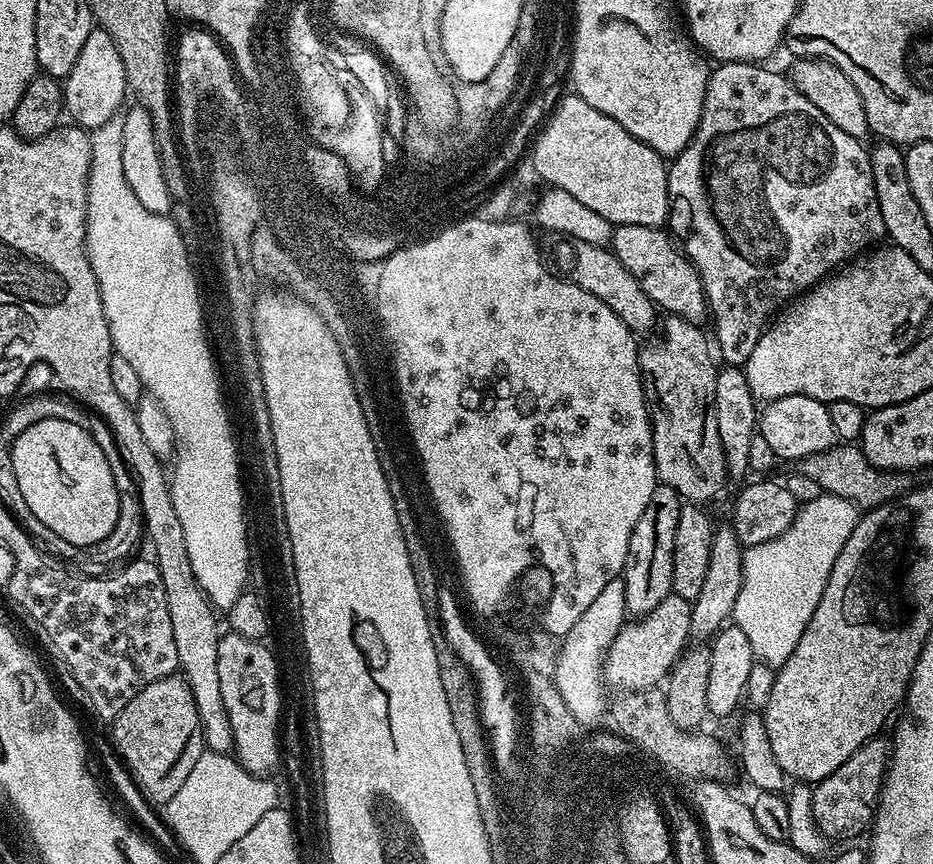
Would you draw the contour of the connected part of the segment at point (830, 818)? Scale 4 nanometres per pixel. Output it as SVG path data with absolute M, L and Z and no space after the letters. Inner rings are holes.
M873 738L858 746L858 750L854 750L854 754L850 754L850 758L846 758L846 762L842 762L842 766L834 770L834 774L822 778L813 787L814 822L818 822L822 834L833 841L852 840L863 832L865 835L871 829L890 759L889 741L880 739Z

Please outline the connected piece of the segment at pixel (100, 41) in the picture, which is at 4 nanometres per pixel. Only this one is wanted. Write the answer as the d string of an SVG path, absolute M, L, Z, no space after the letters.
M99 26L93 27L91 34L86 38L82 45L82 54L78 54L78 62L74 62L74 70L64 77L62 87L64 89L64 112L69 116L71 123L85 129L91 130L97 128L100 124L105 124L111 116L117 115L121 111L120 103L126 96L126 74L120 59L118 50L110 34Z

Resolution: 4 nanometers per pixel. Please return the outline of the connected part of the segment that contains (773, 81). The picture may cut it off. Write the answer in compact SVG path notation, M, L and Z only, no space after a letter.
M730 61L717 63L709 71L708 85L702 106L700 125L692 136L692 141L678 155L671 157L668 164L668 222L671 235L678 241L688 261L696 267L704 287L704 298L712 320L714 344L720 347L719 359L728 366L742 366L750 358L754 346L766 325L777 315L781 306L787 305L793 298L805 293L814 284L820 283L833 270L839 269L845 262L859 257L865 250L871 249L877 242L885 239L882 210L878 210L878 194L874 190L874 174L870 166L870 152L861 141L850 138L850 134L838 130L810 98L803 96L791 79L780 72L771 72L760 62Z

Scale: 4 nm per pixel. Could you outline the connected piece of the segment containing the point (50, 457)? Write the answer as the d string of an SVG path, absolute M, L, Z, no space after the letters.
M45 416L21 428L11 441L12 465L30 514L77 550L102 542L118 522L120 491L98 442L73 420Z

